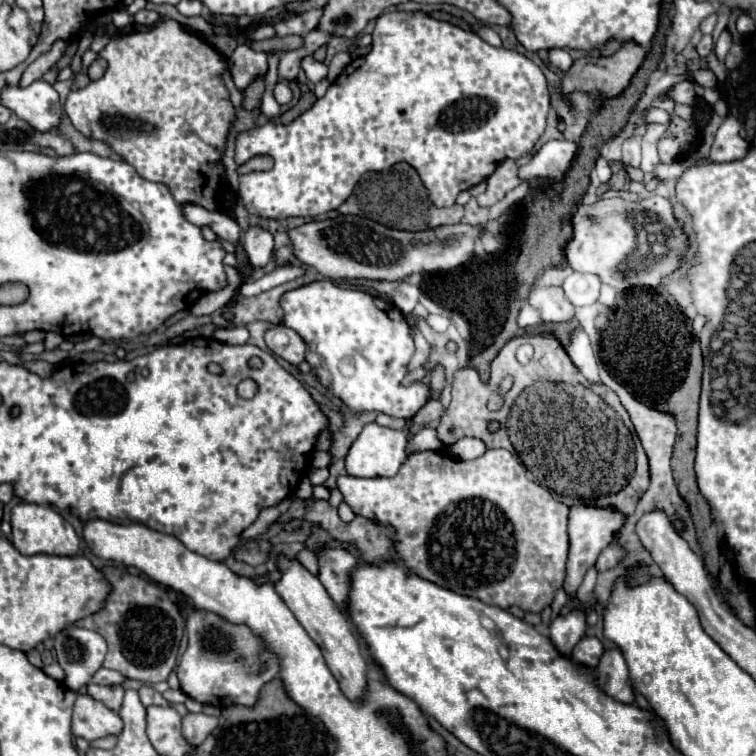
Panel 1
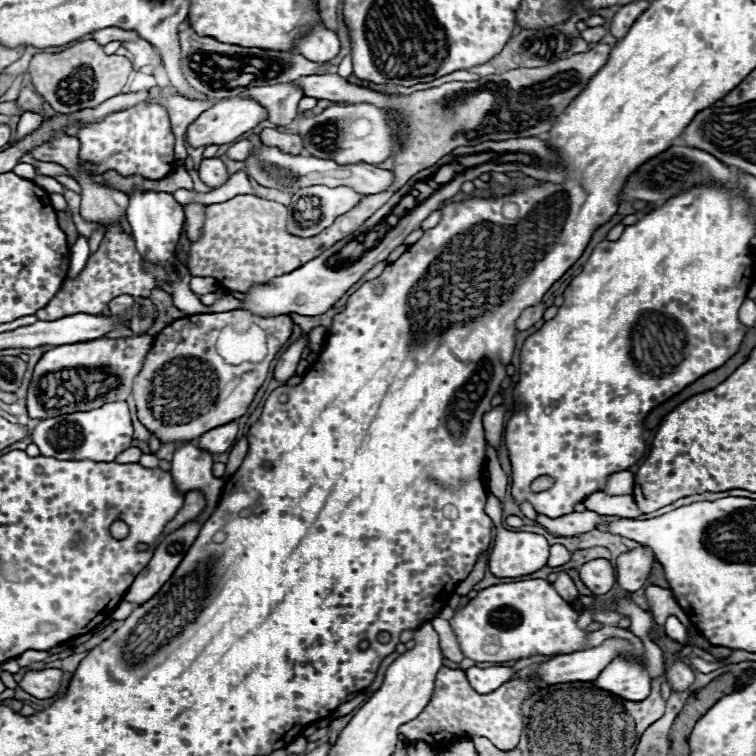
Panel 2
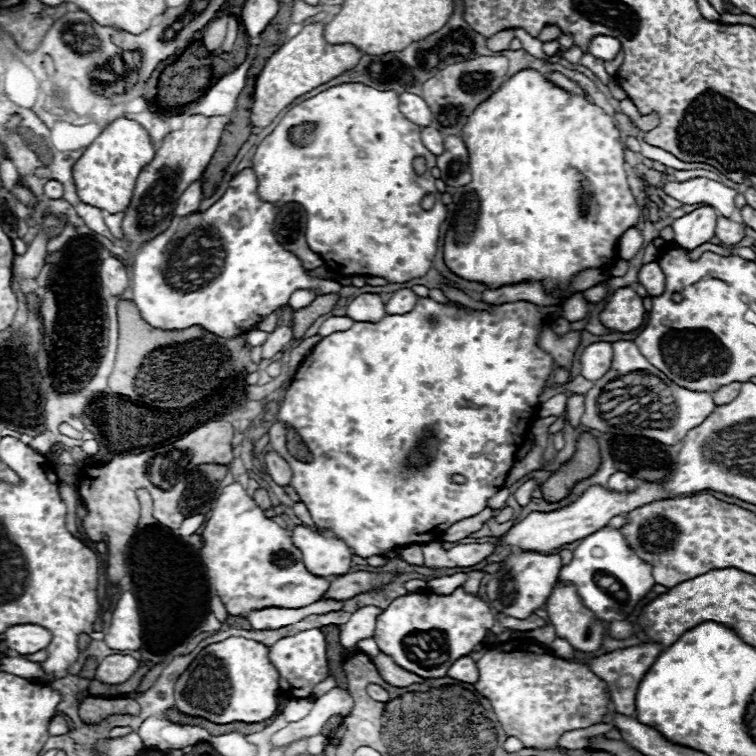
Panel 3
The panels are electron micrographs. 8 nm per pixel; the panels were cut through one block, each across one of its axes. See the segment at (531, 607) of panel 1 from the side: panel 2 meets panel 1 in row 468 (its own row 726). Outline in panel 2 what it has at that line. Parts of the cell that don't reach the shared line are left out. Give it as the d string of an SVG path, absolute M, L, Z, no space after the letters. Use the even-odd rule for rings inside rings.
M442 666L436 676L436 690L430 704L422 710L422 714L408 724L402 724L398 732L410 740L410 744L426 742L432 748L444 750L450 746L452 740L458 738L472 738L472 736L484 736L488 738L496 748L510 750L516 748L522 734L524 734L524 716L522 716L522 704L532 694L536 694L546 684L534 680L534 678L516 678L506 684L502 684L496 692L490 694L478 694L466 678L464 670L452 670Z

